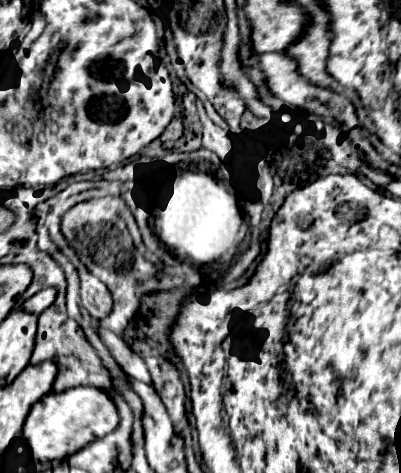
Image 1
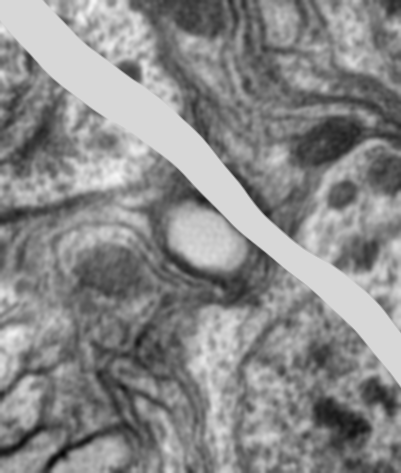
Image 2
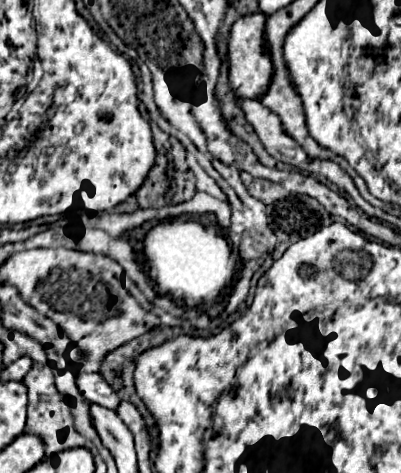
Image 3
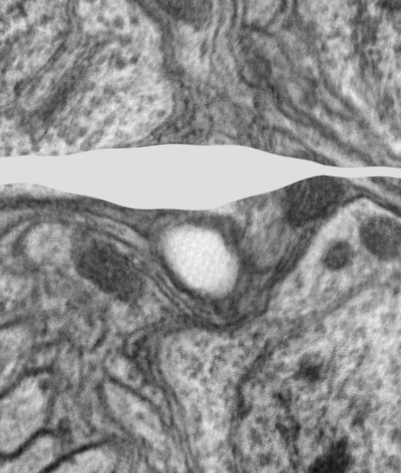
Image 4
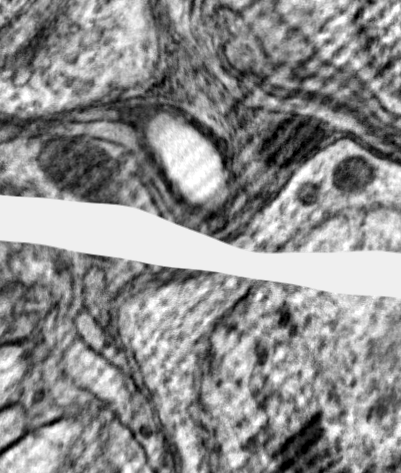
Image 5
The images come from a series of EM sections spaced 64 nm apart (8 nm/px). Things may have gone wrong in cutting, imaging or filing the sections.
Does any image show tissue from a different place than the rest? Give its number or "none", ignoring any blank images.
none

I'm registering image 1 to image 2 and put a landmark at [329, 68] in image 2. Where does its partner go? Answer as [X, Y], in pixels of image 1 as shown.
[310, 76]

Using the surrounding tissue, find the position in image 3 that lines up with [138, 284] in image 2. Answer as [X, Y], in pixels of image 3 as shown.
[122, 318]

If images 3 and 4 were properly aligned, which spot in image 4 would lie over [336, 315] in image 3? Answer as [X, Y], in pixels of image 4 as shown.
[377, 300]

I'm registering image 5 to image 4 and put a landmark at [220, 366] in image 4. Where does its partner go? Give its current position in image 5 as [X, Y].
[192, 319]

